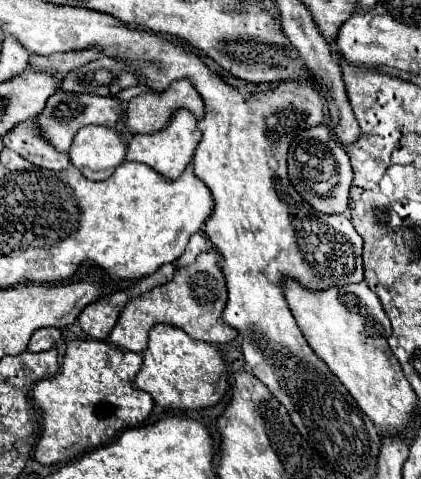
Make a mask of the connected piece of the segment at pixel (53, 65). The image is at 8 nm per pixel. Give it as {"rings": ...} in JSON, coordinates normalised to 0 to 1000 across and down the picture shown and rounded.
{"rings":[[[209,98],[209,102],[190,102],[190,106],[166,106],[166,111],[128,111],[114,119],[95,119],[95,115],[76,115],[71,119],[71,136],[86,148],[124,148],[124,152],[166,152],[223,123],[238,123],[247,111],[228,98]]]}

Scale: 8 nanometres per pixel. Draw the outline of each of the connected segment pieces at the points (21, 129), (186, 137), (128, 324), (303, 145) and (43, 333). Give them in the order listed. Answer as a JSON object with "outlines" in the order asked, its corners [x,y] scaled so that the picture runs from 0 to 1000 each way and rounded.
{"outlines":[[[[52,253],[38,265],[29,265],[10,286],[10,307],[38,315],[71,340],[86,340],[90,349],[119,353],[119,357],[143,357],[166,344],[162,319],[138,315],[124,299],[114,299],[95,282],[95,265],[86,253]]],[[[423,228],[409,236],[399,265],[356,278],[356,282],[318,282],[309,303],[304,303],[304,319],[299,332],[304,336],[333,336],[356,344],[361,353],[371,353],[375,361],[385,361],[399,374],[418,374],[432,365],[437,349],[451,340],[456,324],[461,324],[461,307],[475,299],[480,278],[466,265],[466,244],[447,232],[447,228]]],[[[499,520],[470,532],[461,549],[428,557],[404,591],[390,591],[333,620],[309,624],[261,695],[261,712],[290,733],[304,729],[318,737],[337,737],[352,716],[352,691],[375,674],[399,674],[437,687],[456,708],[470,712],[494,712],[513,720],[546,716],[565,699],[565,691],[527,670],[542,603],[523,549],[527,549],[527,532],[513,520]]],[[[770,261],[722,269],[694,290],[684,311],[684,365],[703,399],[755,441],[822,445],[836,386],[836,349],[822,315],[789,290]]],[[[105,683],[105,687],[81,691],[81,699],[71,708],[71,720],[67,720],[67,733],[114,733],[138,712],[143,712],[143,687],[128,687],[128,683],[114,687],[114,683]]]]}

